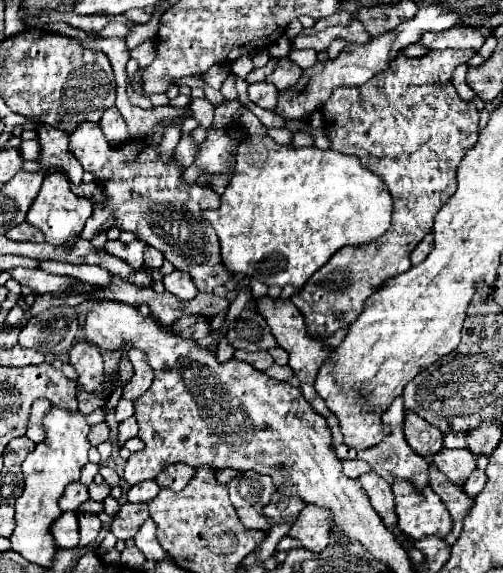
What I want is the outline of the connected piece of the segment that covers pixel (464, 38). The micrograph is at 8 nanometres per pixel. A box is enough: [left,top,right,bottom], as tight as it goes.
[420,21,484,51]

